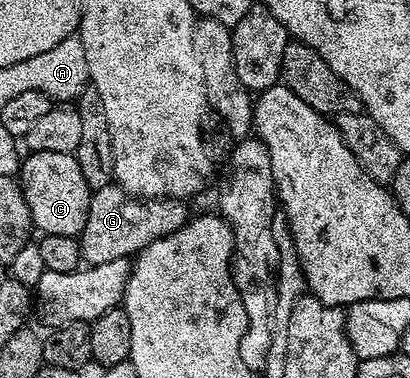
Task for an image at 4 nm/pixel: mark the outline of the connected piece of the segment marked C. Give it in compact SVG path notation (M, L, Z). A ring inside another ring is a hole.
M33 150L21 161L18 181L24 193L26 204L30 208L32 225L41 235L78 236L82 232L82 228L86 228L86 216L90 208L92 190L86 184L86 176L82 176L82 168L78 168L78 160L75 154Z

